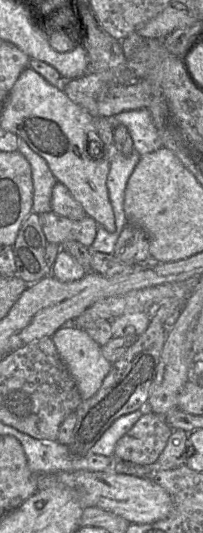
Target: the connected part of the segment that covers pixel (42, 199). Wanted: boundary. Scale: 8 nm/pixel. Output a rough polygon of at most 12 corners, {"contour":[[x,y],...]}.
{"contour":[[18,137],[17,150],[31,166],[33,212],[51,211],[57,179],[47,162]]}

